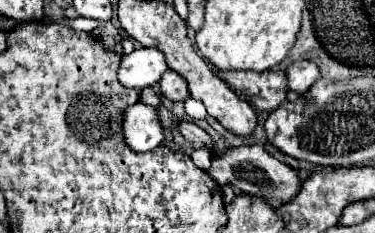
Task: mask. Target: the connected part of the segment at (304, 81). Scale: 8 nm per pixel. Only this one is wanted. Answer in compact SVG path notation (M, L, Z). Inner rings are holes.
M298 60L298 62L294 62L292 66L288 66L286 74L288 74L288 86L290 86L290 90L294 90L298 94L304 94L306 90L310 90L310 86L318 78L322 78L318 66L314 62L310 62L310 60Z

